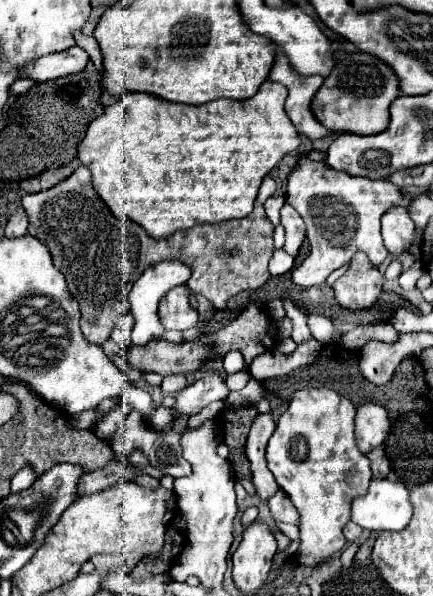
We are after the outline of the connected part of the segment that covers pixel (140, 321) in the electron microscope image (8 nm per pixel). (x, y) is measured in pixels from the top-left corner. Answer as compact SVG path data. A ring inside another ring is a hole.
M158 262L154 266L150 266L148 270L144 270L144 274L134 282L128 300L130 300L130 314L134 316L134 330L132 330L132 342L134 344L146 344L153 338L162 337L162 324L158 320L158 302L162 300L162 296L172 290L178 284L186 284L190 278L190 268L182 262Z

